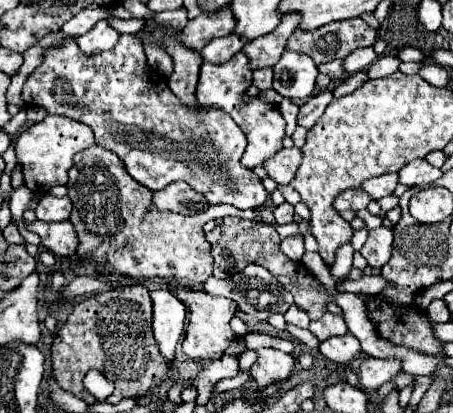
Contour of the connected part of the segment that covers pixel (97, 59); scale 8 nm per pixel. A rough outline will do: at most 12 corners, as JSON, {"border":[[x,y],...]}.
{"border":[[143,44],[47,48],[27,106],[87,124],[151,190],[267,190],[229,114],[187,110]]}

